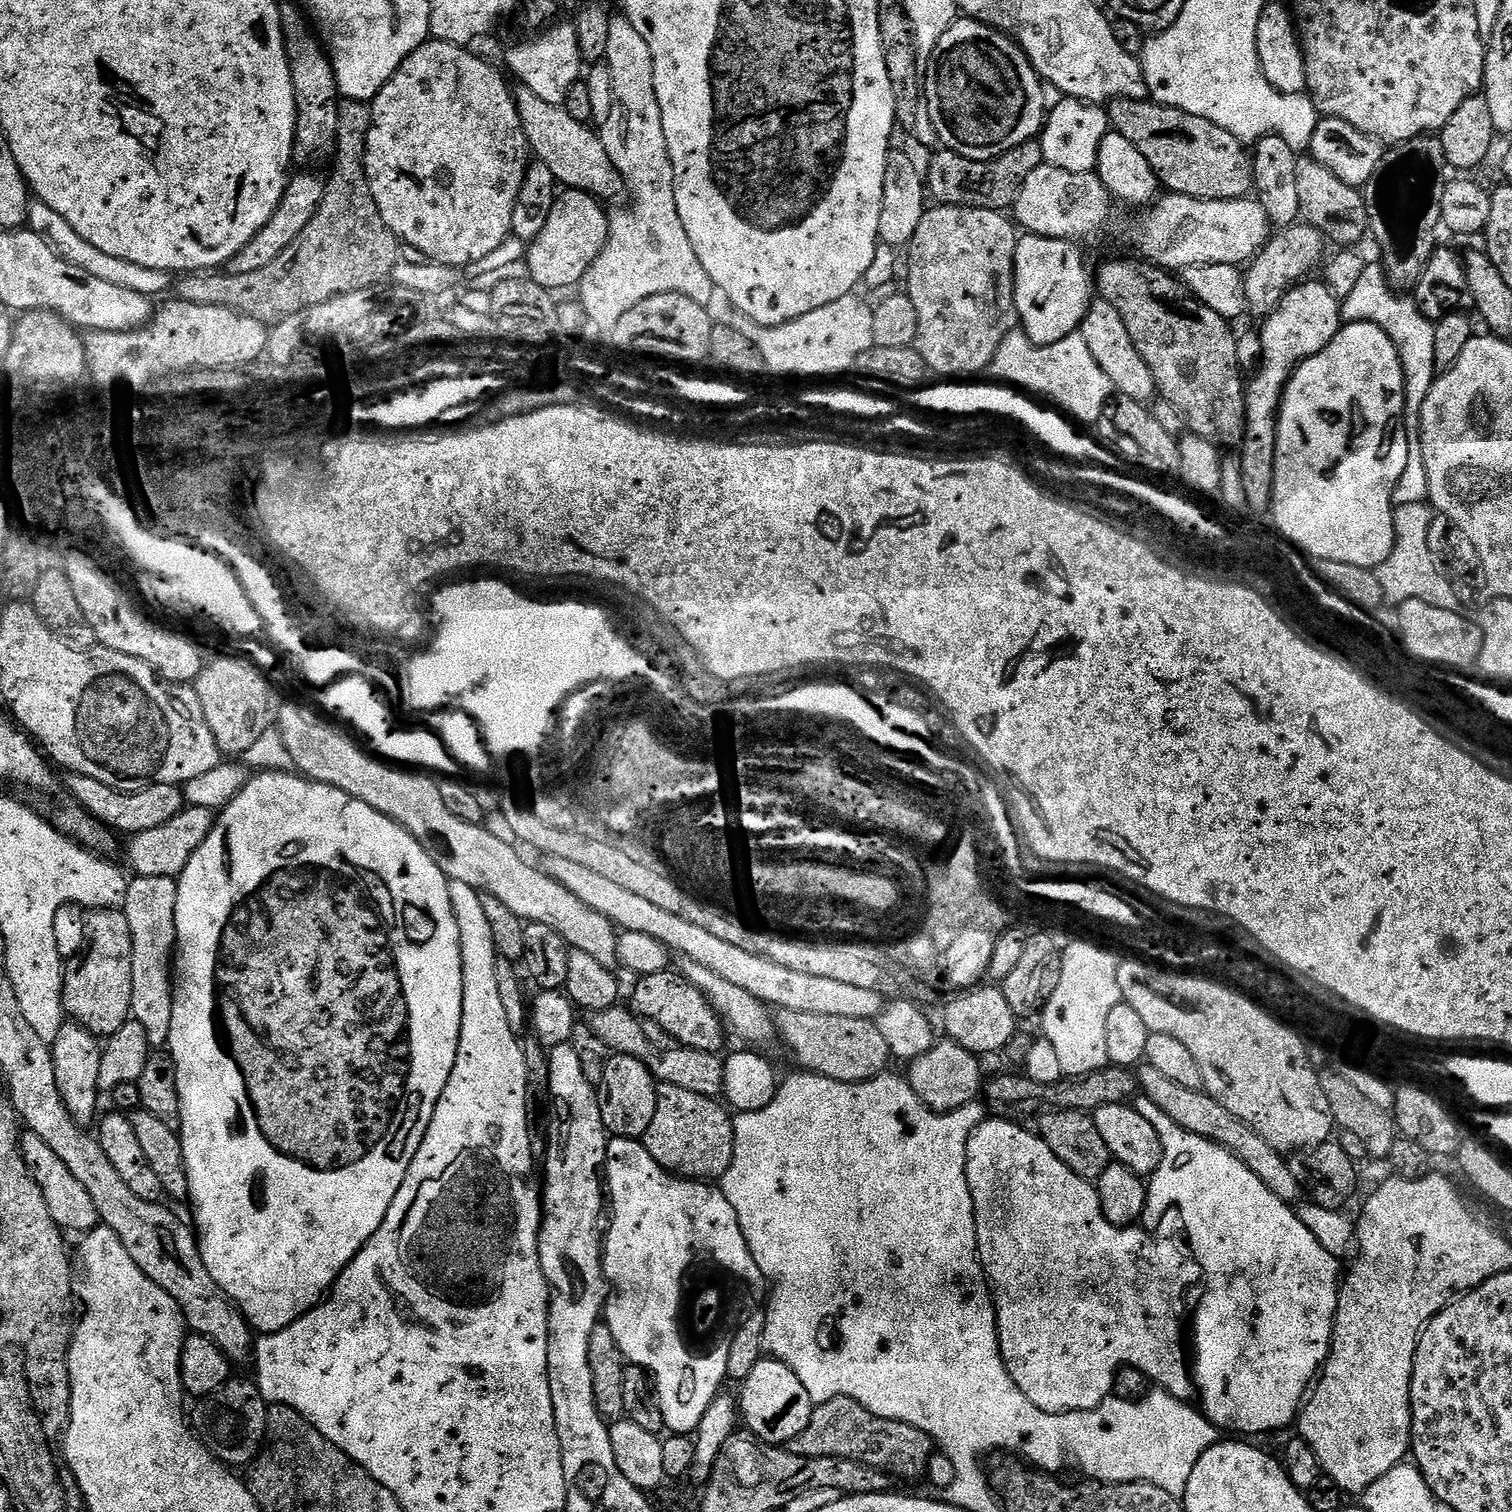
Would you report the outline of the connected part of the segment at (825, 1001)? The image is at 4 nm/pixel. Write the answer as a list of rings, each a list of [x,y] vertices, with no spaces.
[[[543,855],[541,857],[541,859],[542,859],[542,862],[540,861],[540,869],[542,872],[544,872],[552,880],[558,881],[558,883],[560,883],[560,885],[562,885],[566,890],[570,890],[570,894],[574,894],[574,898],[578,898],[578,902],[586,902],[586,906],[590,906],[590,910],[598,910],[598,914],[602,914],[603,916],[605,916],[605,918],[608,919],[610,921],[610,923],[612,923],[612,925],[614,925],[617,929],[620,929],[620,930],[623,930],[626,932],[637,932],[638,934],[650,934],[650,938],[658,938],[658,942],[662,942],[673,953],[682,952],[680,954],[685,959],[693,960],[694,962],[701,963],[702,966],[706,966],[706,970],[714,970],[714,974],[718,974],[721,978],[726,978],[726,982],[730,982],[731,984],[733,984],[734,986],[738,986],[742,990],[747,990],[751,996],[753,996],[754,998],[758,998],[760,1001],[762,1001],[762,1003],[771,1006],[773,1009],[783,1010],[785,1012],[797,1012],[798,1014],[827,1014],[828,1016],[833,1017],[833,1018],[862,1018],[863,1020],[871,1020],[871,1021],[875,1021],[876,1017],[879,1016],[880,1013],[884,1011],[884,1005],[886,1003],[885,997],[884,998],[880,997],[879,995],[881,993],[879,991],[877,991],[877,989],[875,989],[875,988],[863,988],[862,986],[849,986],[846,982],[838,982],[838,981],[831,979],[831,978],[817,978],[814,974],[802,974],[799,970],[788,969],[787,966],[778,966],[778,962],[774,962],[772,959],[770,959],[768,957],[767,954],[759,956],[758,954],[750,954],[746,950],[738,950],[738,946],[730,946],[730,942],[726,942],[722,938],[717,938],[717,936],[715,936],[714,934],[706,934],[706,930],[702,930],[702,926],[694,926],[694,922],[686,922],[686,918],[678,918],[678,914],[669,914],[667,910],[662,910],[658,906],[653,906],[653,904],[651,904],[651,902],[649,902],[647,900],[643,900],[641,897],[638,897],[638,896],[634,895],[633,893],[626,891],[622,886],[617,886],[615,884],[615,882],[610,882],[608,879],[606,879],[606,877],[599,875],[595,870],[589,870],[589,868],[587,868],[586,866],[578,866],[578,862],[570,862],[566,858],[558,858],[556,856],[549,856],[549,855]]]

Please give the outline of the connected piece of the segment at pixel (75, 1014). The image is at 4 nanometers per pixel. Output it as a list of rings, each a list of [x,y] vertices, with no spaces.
[[[97,908],[87,913],[84,932],[88,935],[88,949],[77,968],[69,967],[64,973],[64,1010],[75,1023],[81,1024],[98,1038],[113,1036],[122,1030],[132,1015],[132,983],[134,982],[134,958],[130,942],[130,922],[126,922],[120,908]]]

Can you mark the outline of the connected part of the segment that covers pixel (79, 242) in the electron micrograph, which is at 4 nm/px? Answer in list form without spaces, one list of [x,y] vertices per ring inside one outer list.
[[[32,202],[28,205],[28,222],[27,227],[36,232],[39,236],[48,242],[57,256],[61,256],[66,262],[86,270],[86,274],[94,274],[94,278],[102,278],[102,282],[111,282],[114,286],[122,286],[122,290],[134,290],[134,294],[142,294],[149,298],[157,298],[164,291],[171,289],[174,284],[173,273],[166,270],[150,270],[146,266],[138,266],[134,262],[126,262],[126,258],[114,258],[110,254],[102,254],[98,246],[90,246],[79,236],[58,214],[58,210],[50,210],[50,206],[39,202]]]

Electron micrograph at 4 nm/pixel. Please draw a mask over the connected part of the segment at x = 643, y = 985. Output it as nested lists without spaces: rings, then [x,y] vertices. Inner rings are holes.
[[[679,971],[650,974],[639,977],[635,982],[637,984],[632,992],[630,1008],[641,1020],[661,1028],[679,1044],[685,1044],[694,1050],[723,1053],[726,1025],[720,1019],[720,1013],[714,1010],[714,1006],[704,997],[702,990],[698,990],[689,980],[684,979]]]

